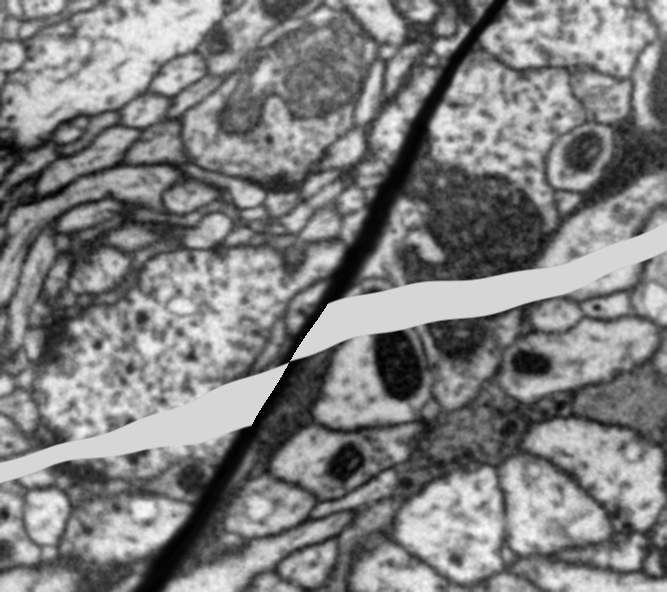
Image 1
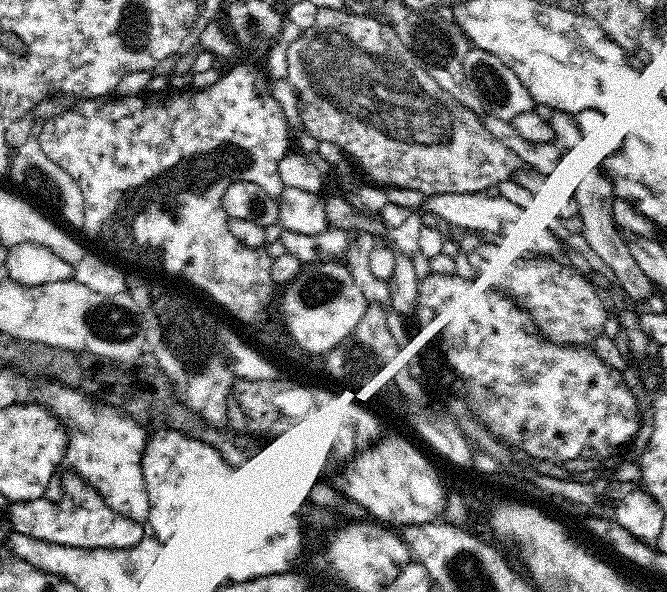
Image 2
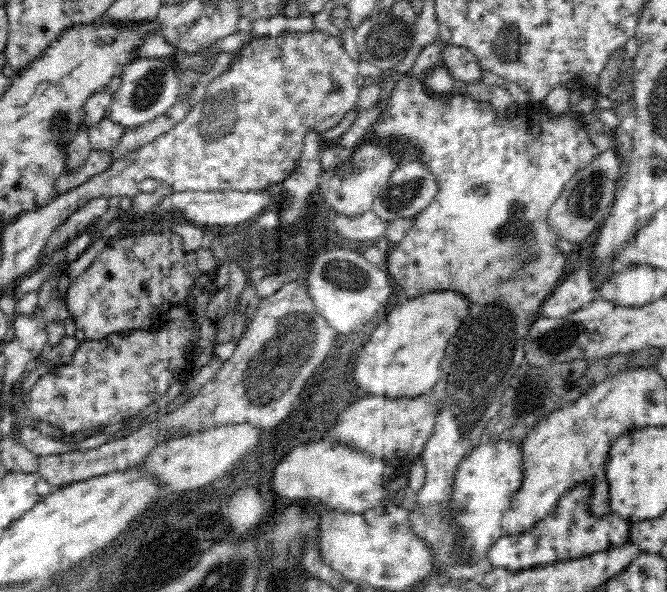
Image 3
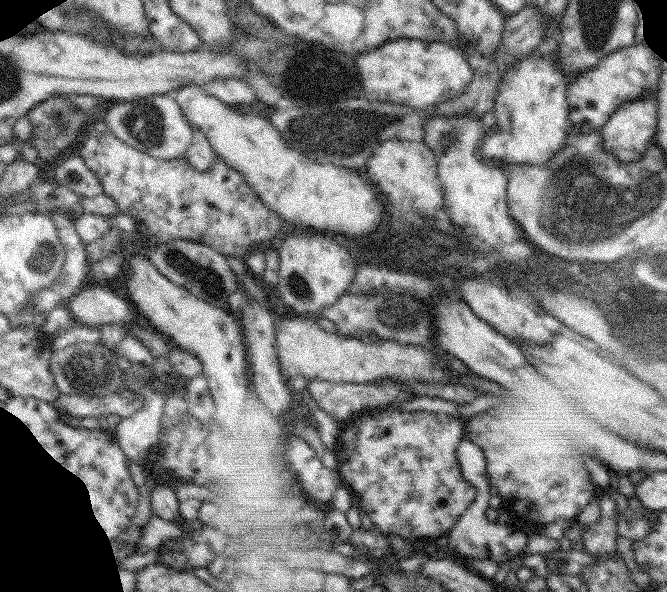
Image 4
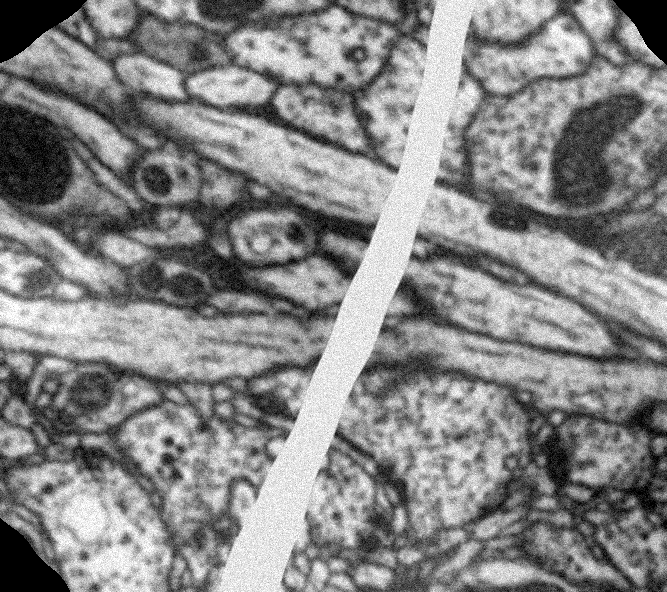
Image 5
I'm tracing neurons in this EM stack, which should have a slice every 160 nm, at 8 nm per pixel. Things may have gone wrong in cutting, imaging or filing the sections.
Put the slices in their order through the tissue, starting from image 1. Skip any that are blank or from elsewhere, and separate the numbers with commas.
1, 2, 3, 4, 5

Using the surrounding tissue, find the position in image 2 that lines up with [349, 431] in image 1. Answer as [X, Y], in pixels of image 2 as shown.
[313, 397]

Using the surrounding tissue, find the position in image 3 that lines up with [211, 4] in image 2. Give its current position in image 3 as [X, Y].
[438, 9]

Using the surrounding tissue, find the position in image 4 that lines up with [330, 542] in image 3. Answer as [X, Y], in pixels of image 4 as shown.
[552, 184]

